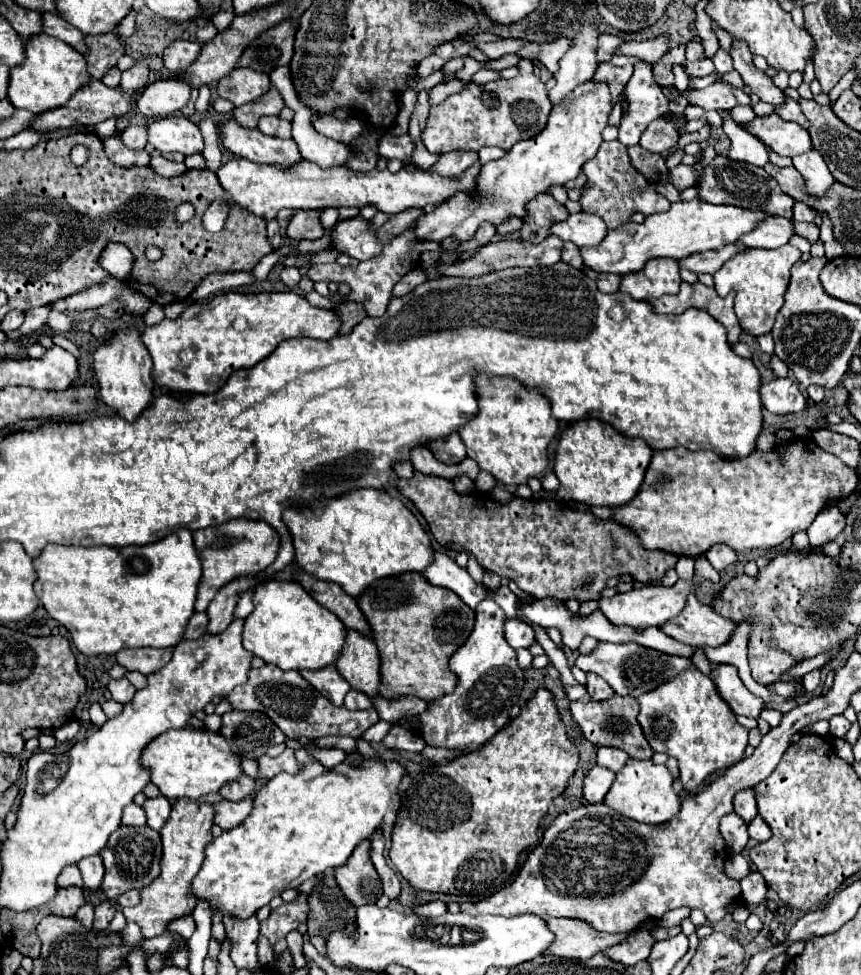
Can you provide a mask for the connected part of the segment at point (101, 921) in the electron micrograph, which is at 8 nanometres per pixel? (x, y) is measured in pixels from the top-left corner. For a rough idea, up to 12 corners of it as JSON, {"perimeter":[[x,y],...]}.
{"perimeter":[[109,900],[95,908],[93,928],[105,930],[113,920],[115,904]]}

